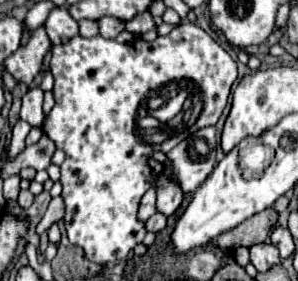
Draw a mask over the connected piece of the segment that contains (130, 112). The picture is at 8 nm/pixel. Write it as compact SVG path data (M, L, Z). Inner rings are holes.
M180 24L168 36L158 36L154 42L146 40L132 40L120 44L116 40L104 40L102 36L82 38L74 36L68 44L52 46L52 74L54 74L54 90L56 90L56 104L46 114L44 132L50 140L54 140L56 148L66 152L66 160L60 166L60 182L64 186L62 198L66 206L66 232L72 244L80 246L88 260L96 264L108 264L126 258L136 244L140 244L146 236L146 224L138 220L138 204L144 192L150 188L152 168L148 166L150 154L154 152L154 144L146 142L136 132L136 112L140 102L156 88L162 88L170 82L192 82L200 90L202 108L198 108L198 126L184 126L180 124L178 134L164 140L160 150L170 150L180 140L188 138L194 130L204 126L214 126L226 108L230 88L236 80L238 68L232 56L212 40L200 26L196 24Z

